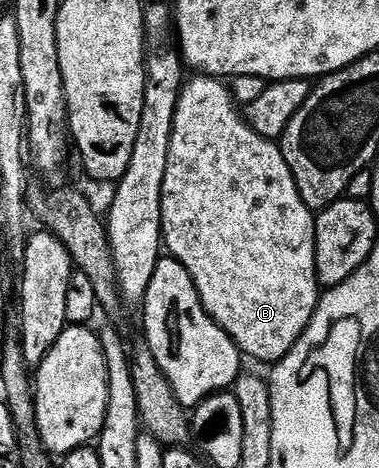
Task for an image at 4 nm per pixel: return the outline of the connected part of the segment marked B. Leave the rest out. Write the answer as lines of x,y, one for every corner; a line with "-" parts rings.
195,75
192,81
190,78
180,91
172,123
172,139
169,143
168,166
165,167
161,199
162,244
166,252
177,258
189,271
207,314
235,340
235,344
246,356
248,353
255,361
278,363
285,355
289,355
289,351
297,343
297,339
301,339
319,307
321,286
315,266
315,218
316,214
305,204
297,191
293,171
289,171
289,163
285,163
282,148
272,138
262,137
257,135
257,131
253,131
253,127
247,124
240,106
232,99
230,88
217,77

